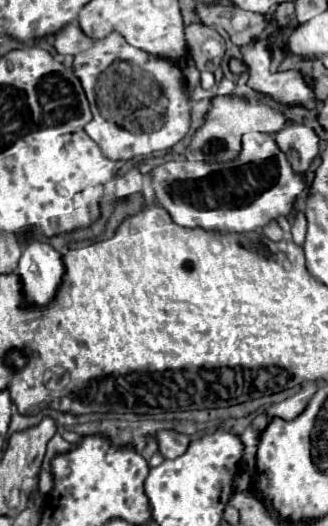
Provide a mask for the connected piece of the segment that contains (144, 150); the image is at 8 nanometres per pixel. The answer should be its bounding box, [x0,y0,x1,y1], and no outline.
[73,32,191,160]

